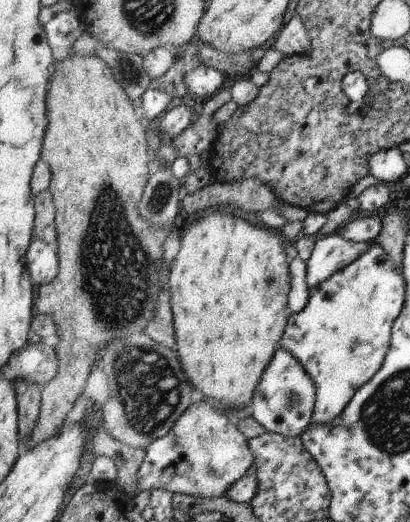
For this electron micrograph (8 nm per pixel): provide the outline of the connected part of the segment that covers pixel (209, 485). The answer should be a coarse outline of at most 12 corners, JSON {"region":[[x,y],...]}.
{"region":[[208,401],[146,447],[128,497],[225,496],[252,465]]}

